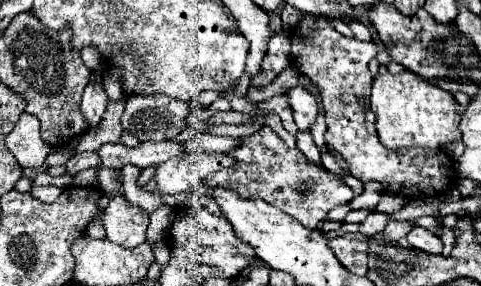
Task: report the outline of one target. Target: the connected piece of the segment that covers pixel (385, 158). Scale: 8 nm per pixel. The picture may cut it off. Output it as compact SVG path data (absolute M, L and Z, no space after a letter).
M305 16L291 32L291 62L295 64L295 68L309 76L311 80L315 80L323 104L325 104L325 122L327 122L327 132L325 132L325 144L331 146L335 152L339 152L349 168L351 174L355 178L359 178L361 182L379 182L389 190L395 190L399 194L431 194L437 196L447 188L449 178L453 178L453 160L441 152L441 150L429 150L429 148L401 148L401 150L391 150L385 148L379 140L377 140L376 117L371 112L369 98L371 98L371 82L373 76L369 72L369 62L375 58L377 54L377 46L375 42L359 42L357 38L349 40L343 34L339 34L329 22L325 20L317 20L311 16Z

